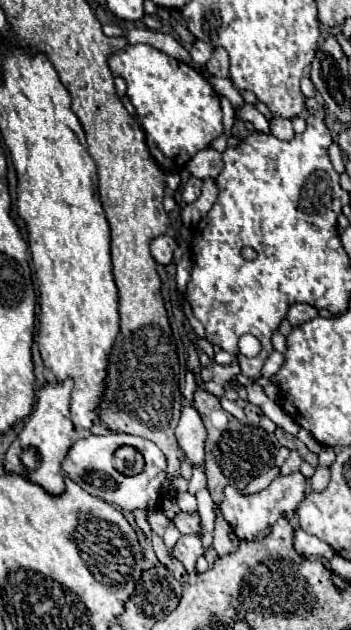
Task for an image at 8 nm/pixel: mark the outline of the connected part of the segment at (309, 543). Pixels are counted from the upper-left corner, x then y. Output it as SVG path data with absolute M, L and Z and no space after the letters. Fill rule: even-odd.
M296 530L294 546L302 556L320 556L320 558L326 558L326 560L330 560L334 556L334 550L326 542L322 542L316 536L306 534L304 530Z

